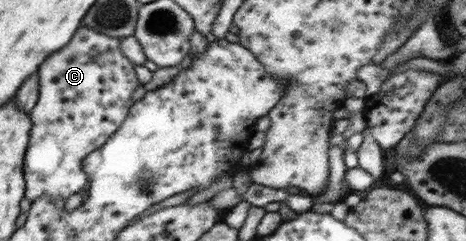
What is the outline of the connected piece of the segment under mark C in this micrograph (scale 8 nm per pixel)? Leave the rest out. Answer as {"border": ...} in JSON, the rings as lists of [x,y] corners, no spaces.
{"border":[[[87,25],[81,26],[69,44],[51,53],[38,68],[40,93],[33,111],[29,113],[33,118],[33,142],[28,142],[29,158],[25,158],[24,166],[25,174],[29,174],[29,194],[25,195],[31,203],[43,195],[49,195],[49,199],[53,200],[62,196],[67,200],[79,192],[88,181],[84,161],[93,150],[101,149],[128,118],[133,104],[131,96],[139,86],[139,80],[133,70],[133,62],[121,53],[120,40]]]}

